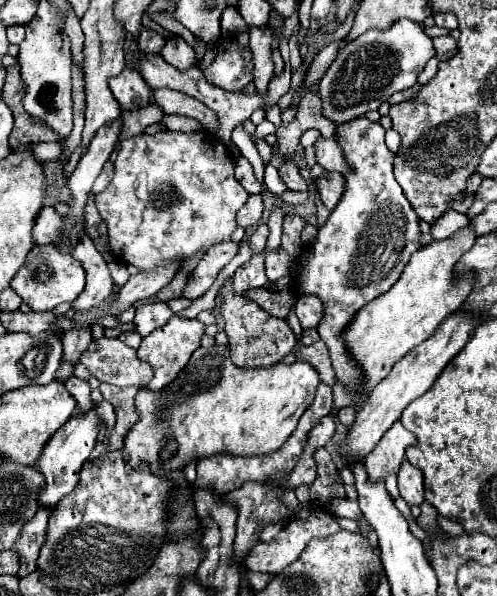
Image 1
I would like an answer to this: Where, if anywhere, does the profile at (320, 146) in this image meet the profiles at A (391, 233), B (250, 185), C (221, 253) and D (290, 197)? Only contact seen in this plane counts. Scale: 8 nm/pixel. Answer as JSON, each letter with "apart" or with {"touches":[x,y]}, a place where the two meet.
{"A":{"touches":[342,154]},"B":"apart","C":"apart","D":"apart"}

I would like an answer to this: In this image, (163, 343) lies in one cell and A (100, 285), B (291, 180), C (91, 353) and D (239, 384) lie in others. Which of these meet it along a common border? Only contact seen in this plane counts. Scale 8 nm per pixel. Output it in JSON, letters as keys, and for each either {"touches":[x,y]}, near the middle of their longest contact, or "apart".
{"A":"apart","B":"apart","C":{"touches":[148,365]},"D":{"touches":[175,377]}}

